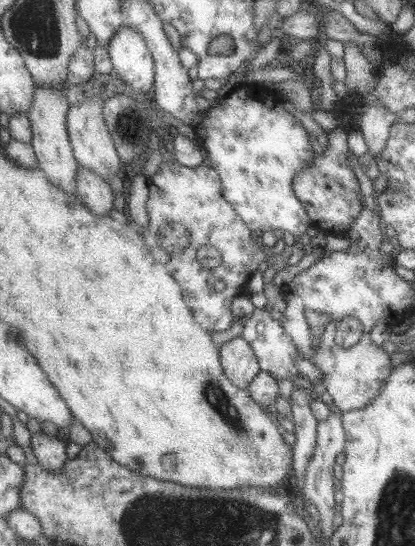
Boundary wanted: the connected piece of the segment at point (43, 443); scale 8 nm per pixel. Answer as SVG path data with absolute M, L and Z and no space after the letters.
M34 432L30 439L31 450L42 470L60 470L66 464L64 448L66 444L58 436L48 436L44 432Z

